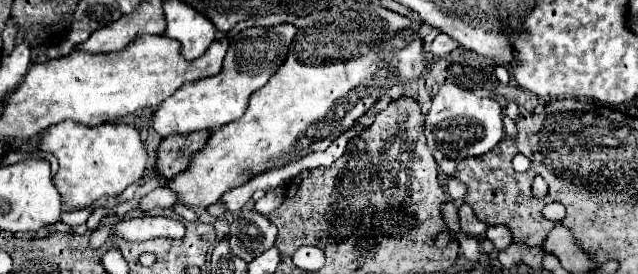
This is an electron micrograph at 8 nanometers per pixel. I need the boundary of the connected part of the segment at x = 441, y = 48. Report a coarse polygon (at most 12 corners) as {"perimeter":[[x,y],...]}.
{"perimeter":[[440,33],[430,43],[434,57],[444,57],[458,49],[450,35]]}

